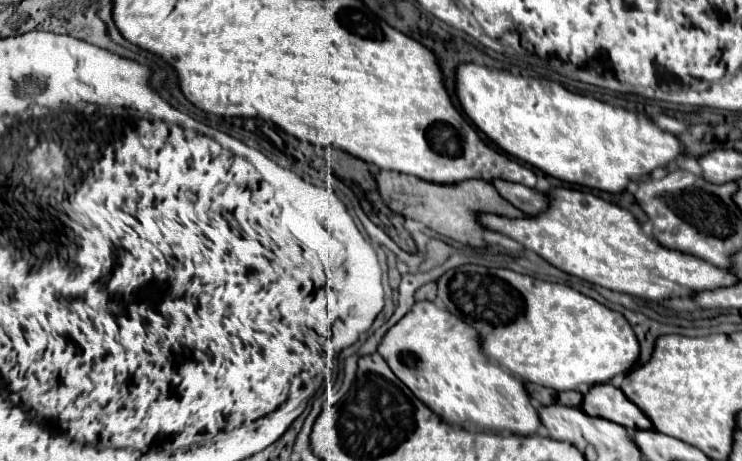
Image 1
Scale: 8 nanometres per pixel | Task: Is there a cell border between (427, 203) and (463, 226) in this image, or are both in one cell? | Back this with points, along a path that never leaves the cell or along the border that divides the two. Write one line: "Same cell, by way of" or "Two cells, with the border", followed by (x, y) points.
Same cell, by way of (447, 213)

